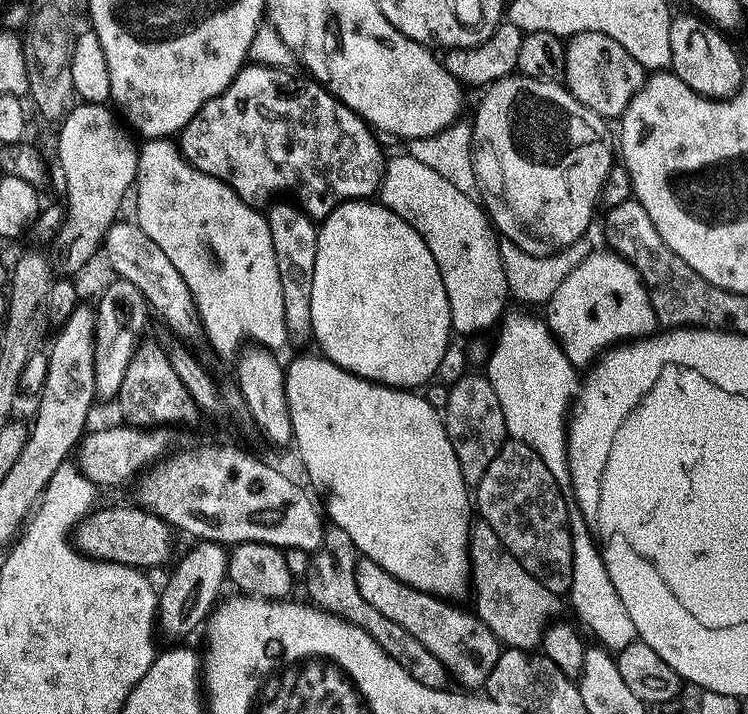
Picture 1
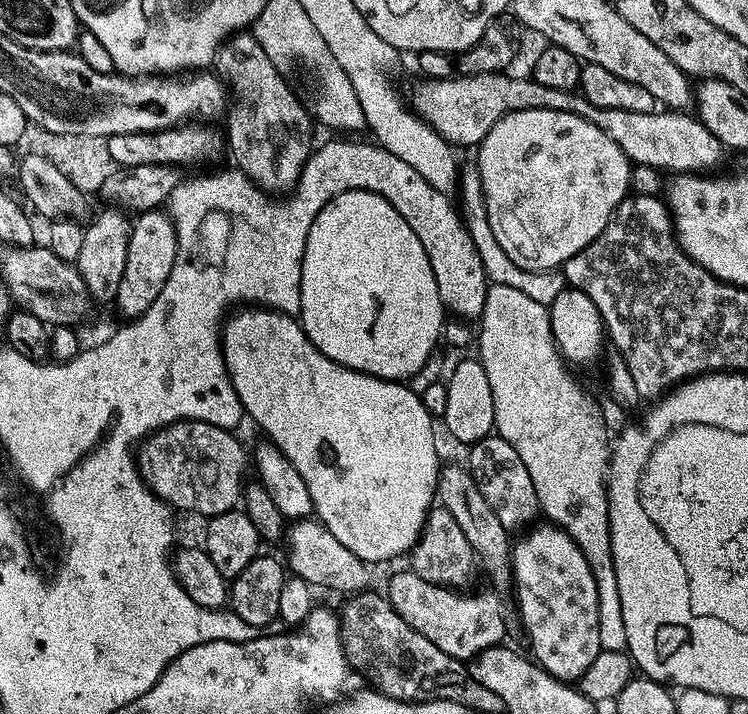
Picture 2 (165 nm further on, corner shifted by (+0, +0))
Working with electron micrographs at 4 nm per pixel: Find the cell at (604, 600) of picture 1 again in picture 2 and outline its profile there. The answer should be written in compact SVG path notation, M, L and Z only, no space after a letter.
M492 284L487 292L485 310L480 319L482 328L478 330L480 353L478 359L483 364L490 387L494 394L495 431L514 450L530 470L534 478L534 490L538 490L541 513L557 528L561 528L586 554L590 570L598 582L598 602L600 603L600 629L602 646L605 652L628 652L626 638L626 618L622 618L622 594L618 594L618 574L614 570L614 546L612 527L608 509L608 486L606 469L610 464L610 440L604 429L604 420L596 409L596 404L584 393L584 388L571 376L569 365L553 337L551 311L547 305L532 301L526 294L511 289L510 286Z

